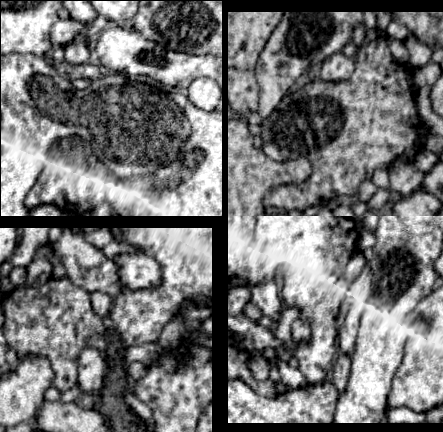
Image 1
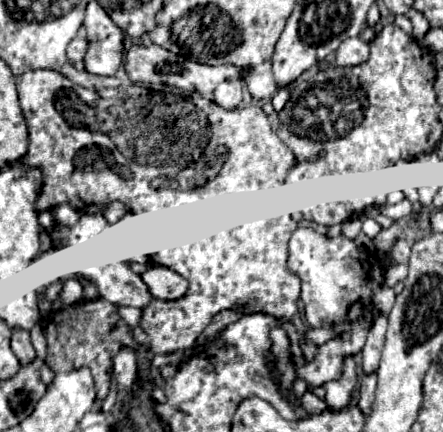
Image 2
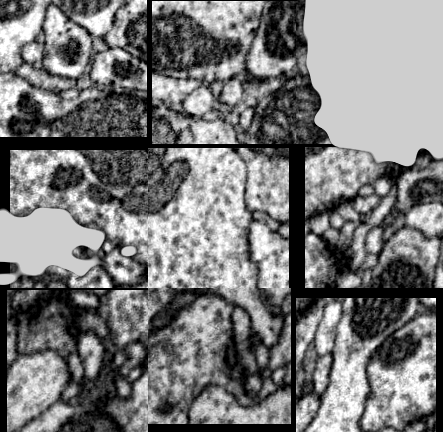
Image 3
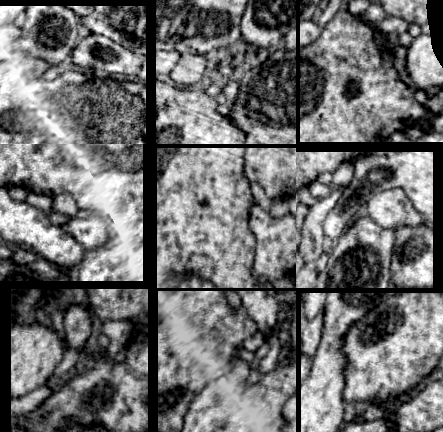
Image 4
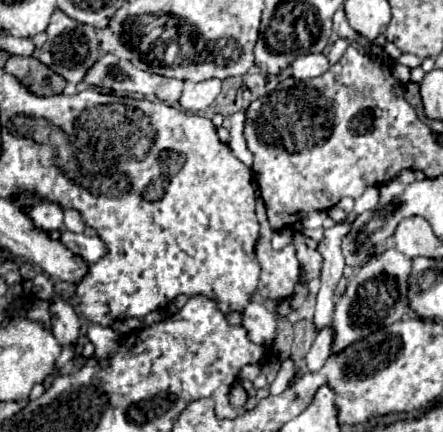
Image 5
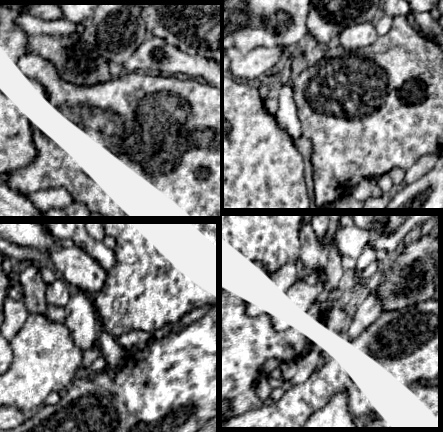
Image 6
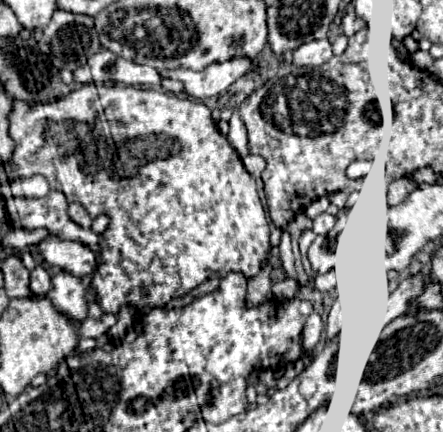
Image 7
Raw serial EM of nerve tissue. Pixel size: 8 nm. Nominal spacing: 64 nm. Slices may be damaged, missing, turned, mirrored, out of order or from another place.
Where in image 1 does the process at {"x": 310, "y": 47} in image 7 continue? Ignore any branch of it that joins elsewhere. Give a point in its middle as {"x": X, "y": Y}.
{"x": 337, "y": 67}

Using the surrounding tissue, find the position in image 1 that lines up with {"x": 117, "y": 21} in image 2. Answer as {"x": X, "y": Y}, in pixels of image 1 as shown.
{"x": 95, "y": 8}

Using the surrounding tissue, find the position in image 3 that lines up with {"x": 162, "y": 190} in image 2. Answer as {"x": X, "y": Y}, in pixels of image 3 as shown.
{"x": 138, "y": 212}

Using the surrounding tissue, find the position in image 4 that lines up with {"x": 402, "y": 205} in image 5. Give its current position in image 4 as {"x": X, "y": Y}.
{"x": 379, "y": 180}

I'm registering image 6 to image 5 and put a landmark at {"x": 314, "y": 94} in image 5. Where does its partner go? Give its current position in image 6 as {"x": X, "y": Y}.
{"x": 363, "y": 64}

